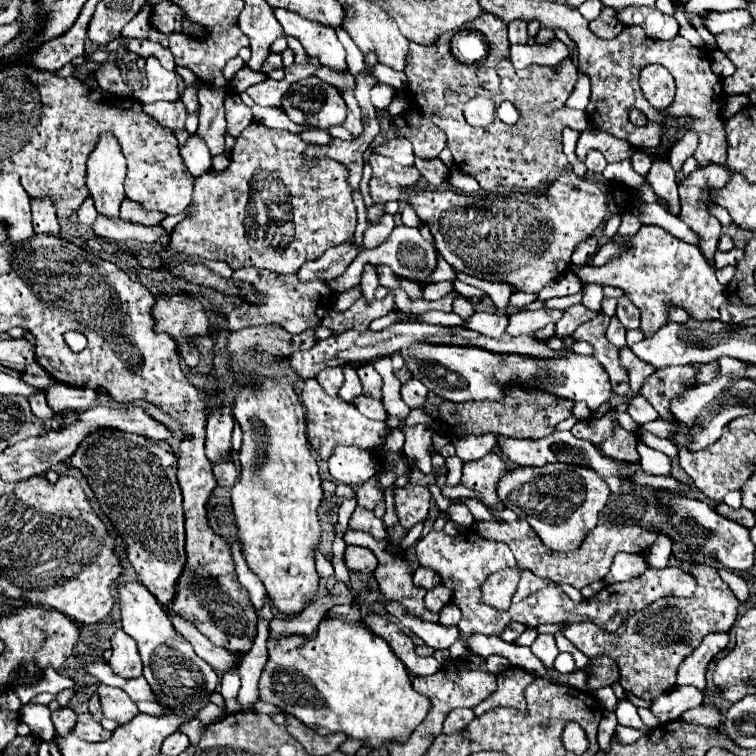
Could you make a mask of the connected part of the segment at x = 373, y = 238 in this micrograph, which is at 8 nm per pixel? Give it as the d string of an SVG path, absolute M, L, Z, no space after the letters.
M390 214L382 216L382 224L376 224L374 228L366 228L364 246L366 248L376 248L378 244L382 244L390 236L392 230L394 230L394 218Z

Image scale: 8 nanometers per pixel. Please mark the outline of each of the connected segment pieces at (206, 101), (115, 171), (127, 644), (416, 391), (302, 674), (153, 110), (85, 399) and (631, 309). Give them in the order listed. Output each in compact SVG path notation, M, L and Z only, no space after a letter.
M202 86L198 94L200 102L200 126L196 136L200 136L210 154L222 154L224 152L224 136L226 136L226 120L224 120L224 96L228 94L228 88L216 88L216 86Z
M106 134L98 142L96 150L88 158L88 190L98 214L106 218L120 216L120 204L124 200L124 176L126 160L118 148L114 136Z
M116 630L116 634L112 636L112 658L108 664L116 676L142 676L142 660L134 638L124 634L122 630Z
M412 378L406 382L406 386L402 386L402 398L410 408L422 408L428 400L428 390L416 378Z
M324 618L318 626L316 638L288 636L280 640L268 640L268 656L270 658L258 682L260 700L272 702L284 712L296 716L318 734L342 732L370 748L404 744L432 708L432 702L412 688L406 666L394 656L390 646L360 624L352 624L342 618Z
M178 98L176 102L154 102L154 104L142 104L144 112L154 116L154 120L158 120L160 124L164 124L166 128L172 130L186 130L186 106L182 102L182 98Z
M52 384L45 388L45 396L49 406L55 413L64 410L88 410L98 404L98 398L102 396L96 390L90 388L68 388L66 384Z
M626 298L618 300L616 316L618 316L618 320L622 322L622 326L626 330L636 330L640 326L640 312L638 312L638 308L630 300L626 300Z

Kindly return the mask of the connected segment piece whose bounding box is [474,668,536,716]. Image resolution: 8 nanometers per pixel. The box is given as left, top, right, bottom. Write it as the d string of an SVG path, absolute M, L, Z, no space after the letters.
M508 668L506 672L498 674L498 690L490 694L486 700L482 700L476 708L474 714L480 716L486 710L494 706L512 706L518 710L526 710L526 700L524 700L524 688L536 677L520 668Z

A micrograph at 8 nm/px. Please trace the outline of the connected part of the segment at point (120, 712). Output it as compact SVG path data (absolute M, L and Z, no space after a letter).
M100 684L98 696L100 696L102 712L106 718L114 718L120 724L126 724L138 714L138 706L126 696L126 692L122 688L112 688L112 686Z

